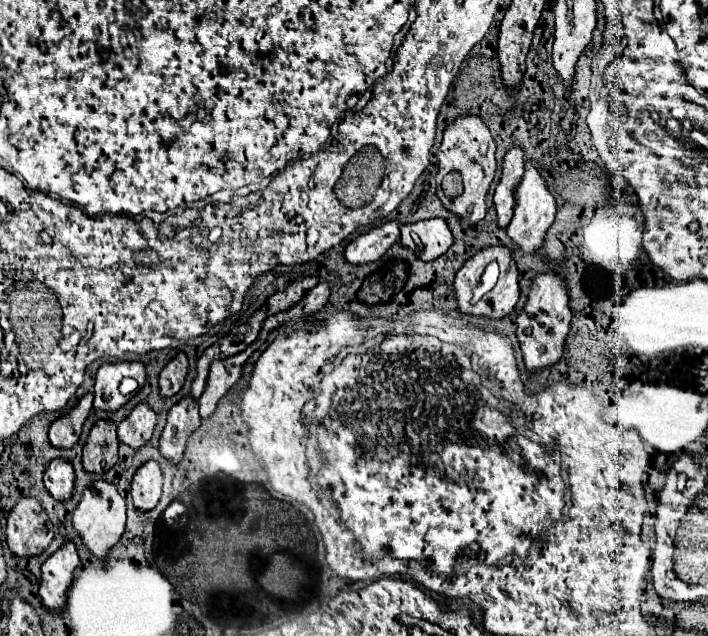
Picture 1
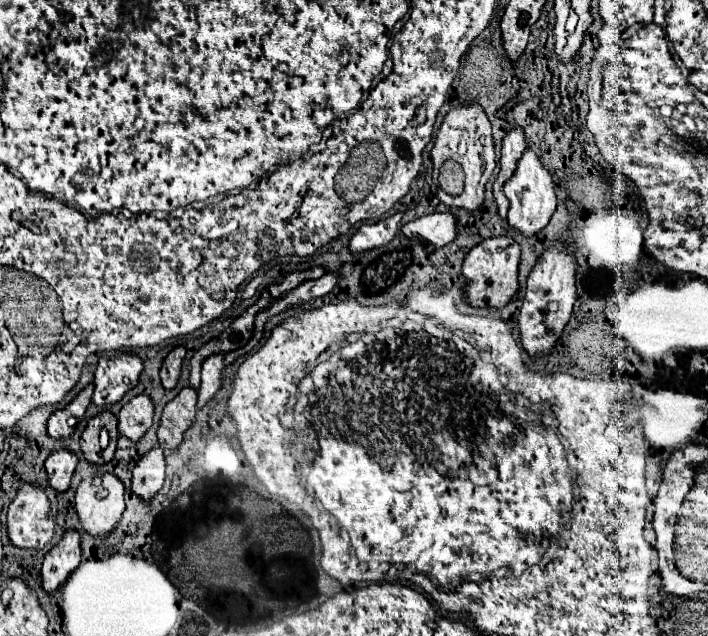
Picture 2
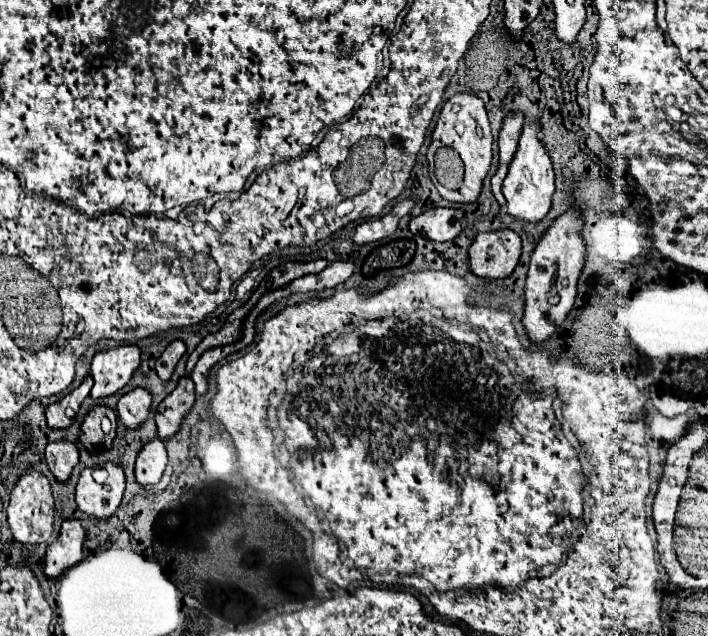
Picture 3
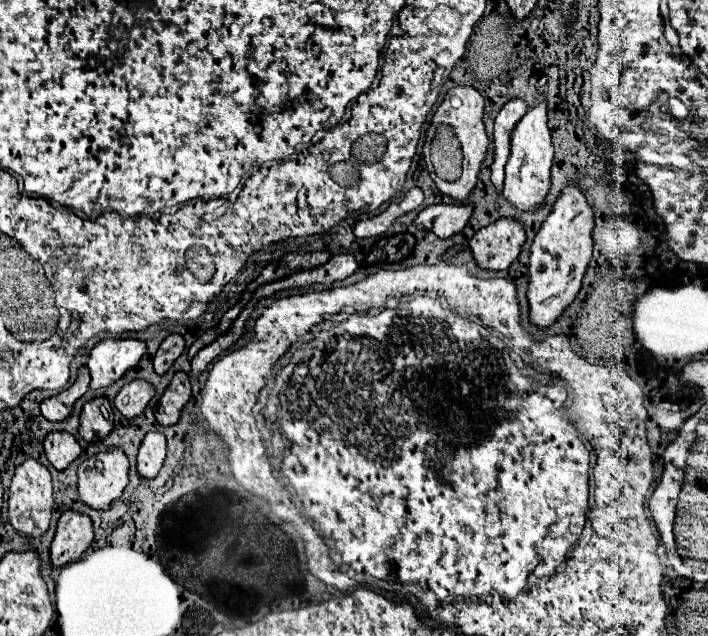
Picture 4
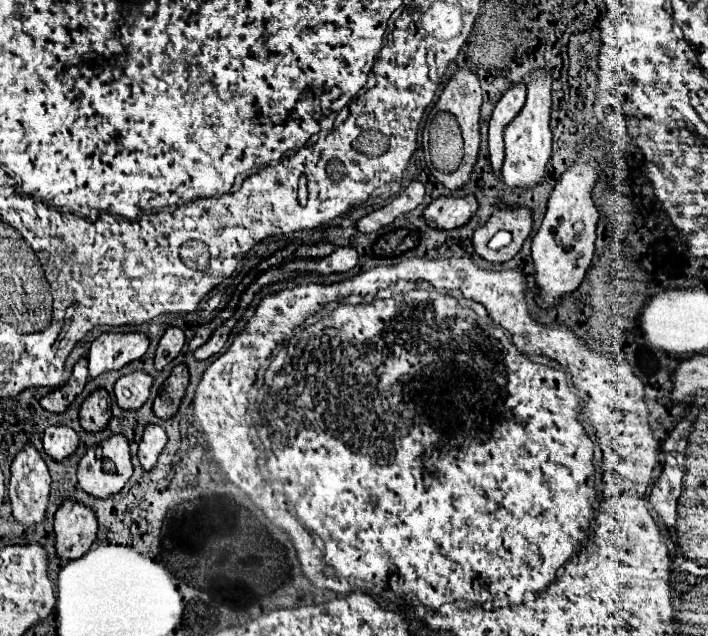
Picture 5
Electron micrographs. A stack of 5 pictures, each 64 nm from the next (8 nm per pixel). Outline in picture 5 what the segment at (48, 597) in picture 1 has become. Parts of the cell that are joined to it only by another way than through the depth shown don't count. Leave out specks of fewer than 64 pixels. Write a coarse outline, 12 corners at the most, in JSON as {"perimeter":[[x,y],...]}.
{"perimeter":[[64,500],[54,520],[56,556],[84,556],[96,540],[90,508]]}

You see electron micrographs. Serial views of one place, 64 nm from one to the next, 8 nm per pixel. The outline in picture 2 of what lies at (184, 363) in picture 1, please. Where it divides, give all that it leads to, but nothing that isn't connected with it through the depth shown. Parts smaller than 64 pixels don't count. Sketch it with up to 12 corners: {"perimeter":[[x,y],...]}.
{"perimeter":[[186,348],[166,356],[160,368],[162,386],[176,388]]}

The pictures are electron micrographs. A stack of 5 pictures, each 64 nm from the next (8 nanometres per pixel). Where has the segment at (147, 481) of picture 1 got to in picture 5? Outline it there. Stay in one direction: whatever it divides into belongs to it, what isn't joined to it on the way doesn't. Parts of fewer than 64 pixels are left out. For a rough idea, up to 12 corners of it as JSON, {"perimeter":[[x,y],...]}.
{"perimeter":[[148,424],[138,448],[144,470],[156,466],[166,432]]}

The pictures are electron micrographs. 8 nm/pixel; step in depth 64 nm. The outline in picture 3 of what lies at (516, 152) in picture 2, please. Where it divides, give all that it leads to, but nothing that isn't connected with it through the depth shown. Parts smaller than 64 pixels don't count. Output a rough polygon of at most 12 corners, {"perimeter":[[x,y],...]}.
{"perimeter":[[524,116],[504,118],[498,138],[500,162],[492,176],[492,192],[506,206],[502,182],[516,154]]}

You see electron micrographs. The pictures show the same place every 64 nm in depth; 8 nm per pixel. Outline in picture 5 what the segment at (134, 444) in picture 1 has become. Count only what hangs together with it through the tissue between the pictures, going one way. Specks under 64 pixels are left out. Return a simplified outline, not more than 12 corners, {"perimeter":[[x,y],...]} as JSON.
{"perimeter":[[134,372],[116,382],[122,410],[138,410],[150,396],[152,378]]}

